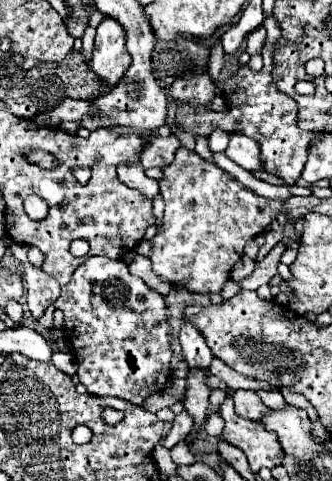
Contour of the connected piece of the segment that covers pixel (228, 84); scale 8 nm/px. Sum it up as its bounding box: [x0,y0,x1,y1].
[221,17,315,185]

